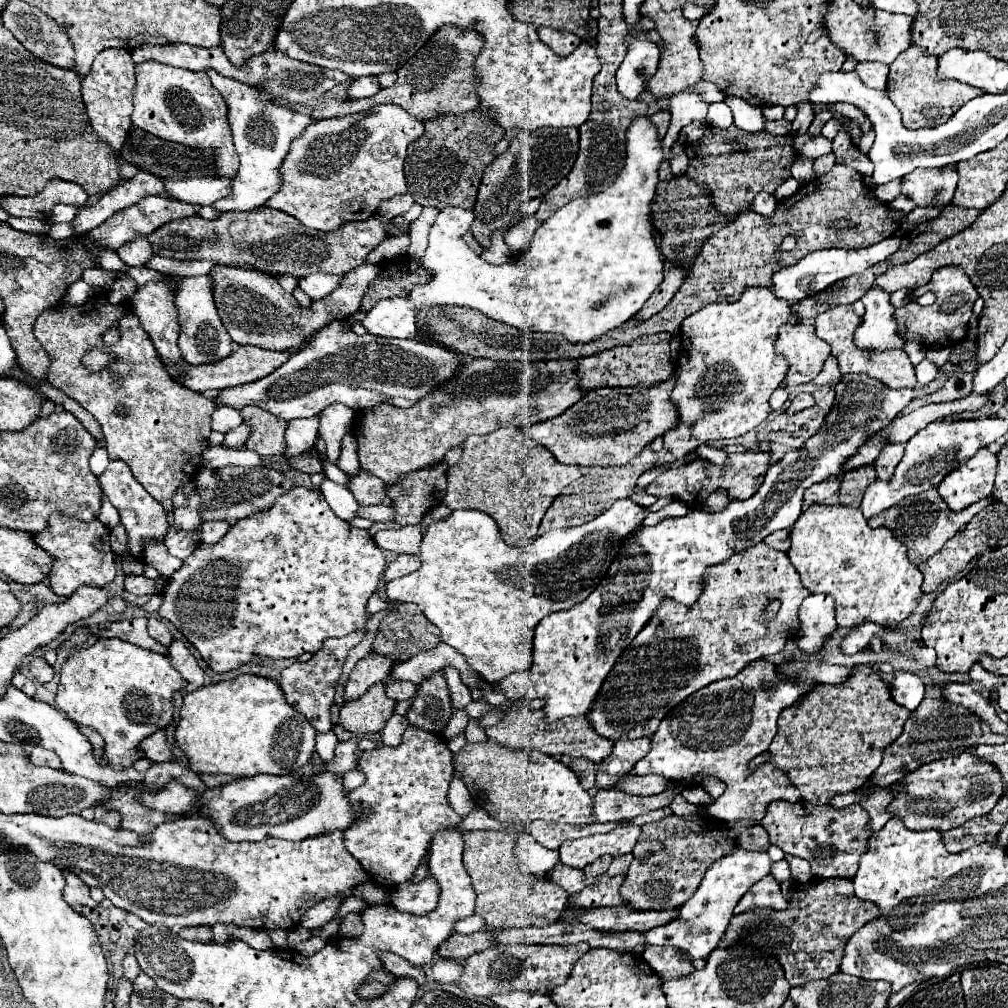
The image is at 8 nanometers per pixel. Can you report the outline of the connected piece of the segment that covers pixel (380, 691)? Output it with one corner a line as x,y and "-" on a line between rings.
374,684
366,694
354,702
344,702
340,710
340,724
352,734
380,732
386,720
394,714
396,702
386,698
386,684

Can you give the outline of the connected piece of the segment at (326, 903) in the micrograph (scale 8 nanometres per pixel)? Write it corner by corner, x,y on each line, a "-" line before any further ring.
326,898
326,900
322,900
322,902
318,902
316,906
312,906
304,916
302,916
302,926
306,928
306,930
310,930
310,932
314,932
314,930
318,930
318,928
322,928
328,920
332,920
334,918
334,914
336,914
336,910
340,908
340,904
342,904
342,898

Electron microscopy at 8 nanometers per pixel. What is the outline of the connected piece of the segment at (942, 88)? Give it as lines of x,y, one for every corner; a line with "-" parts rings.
910,46
900,52
894,64
890,64
886,90
894,106
902,112
902,122
906,128
934,128
944,124
964,102
982,94
982,90
956,80
936,80
938,58
924,54
918,46

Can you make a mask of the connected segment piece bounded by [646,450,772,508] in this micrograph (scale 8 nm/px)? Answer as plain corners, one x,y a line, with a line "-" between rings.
742,452
742,454
728,454
728,464
726,466
714,466
708,460
694,460
686,466
680,466
676,470
668,470
662,476
658,476
652,484
646,486
646,492
652,496
674,496
686,502
690,508
702,508
706,496
710,490
724,488
728,490
728,496
732,500
746,500
756,492
754,478
760,474
766,474
768,466
772,464
768,452

